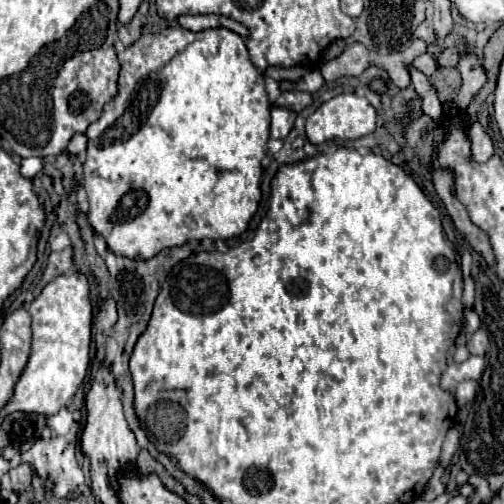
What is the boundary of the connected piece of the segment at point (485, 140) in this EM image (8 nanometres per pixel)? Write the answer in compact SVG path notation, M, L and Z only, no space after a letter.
M473 121L469 127L469 139L471 139L471 157L477 163L485 163L493 157L493 141L477 121Z

